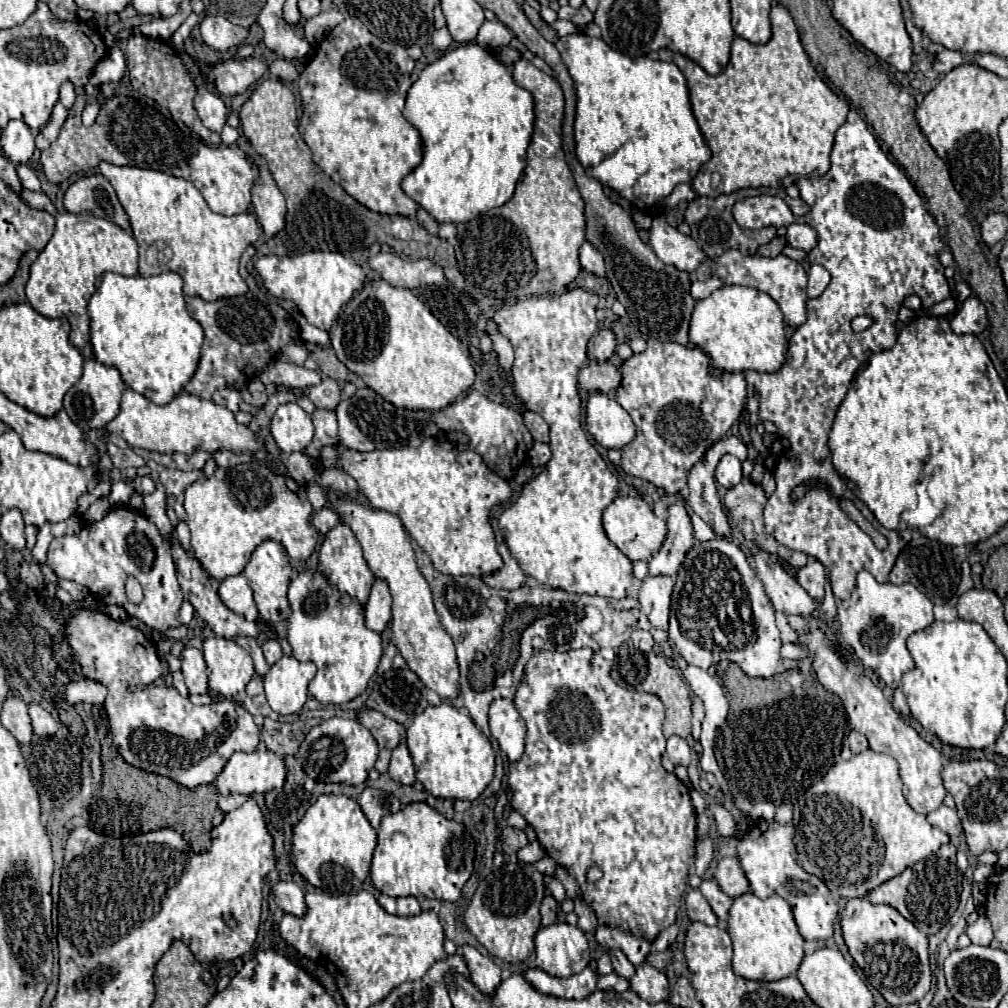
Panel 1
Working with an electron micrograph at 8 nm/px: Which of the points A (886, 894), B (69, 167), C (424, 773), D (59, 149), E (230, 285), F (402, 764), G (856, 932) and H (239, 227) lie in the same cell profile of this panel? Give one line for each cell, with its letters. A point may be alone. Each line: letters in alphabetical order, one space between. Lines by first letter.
A
B D
C
E H
F
G

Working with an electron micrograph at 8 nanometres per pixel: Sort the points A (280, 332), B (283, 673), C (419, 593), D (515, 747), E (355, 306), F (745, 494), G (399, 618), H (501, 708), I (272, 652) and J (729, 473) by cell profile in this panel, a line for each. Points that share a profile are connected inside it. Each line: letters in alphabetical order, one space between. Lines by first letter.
A
B
C G
D H
E
F
I
J

